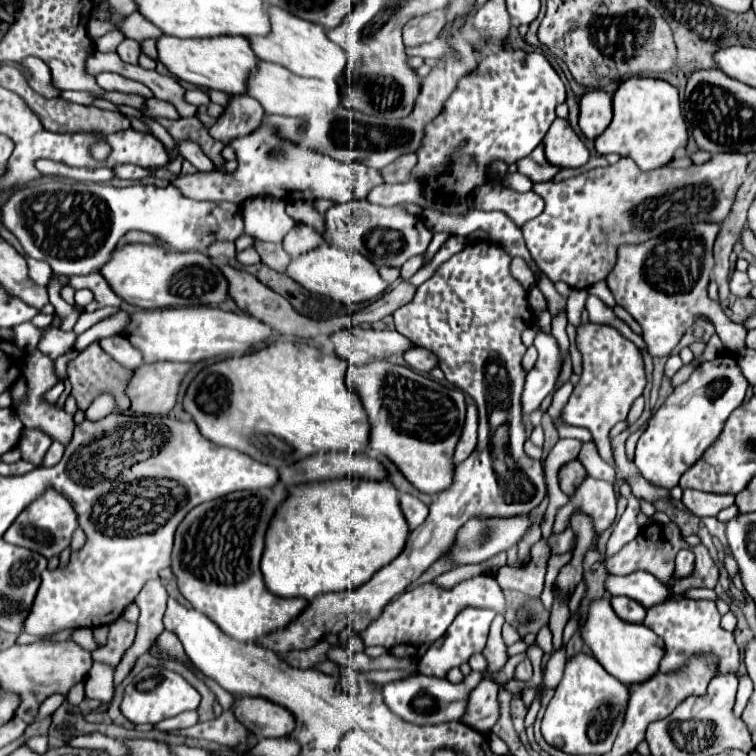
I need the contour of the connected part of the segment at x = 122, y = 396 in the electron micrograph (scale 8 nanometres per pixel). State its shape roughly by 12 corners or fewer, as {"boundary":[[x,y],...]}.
{"boundary":[[92,342],[72,360],[72,394],[86,410],[100,390],[130,412],[134,372]]}

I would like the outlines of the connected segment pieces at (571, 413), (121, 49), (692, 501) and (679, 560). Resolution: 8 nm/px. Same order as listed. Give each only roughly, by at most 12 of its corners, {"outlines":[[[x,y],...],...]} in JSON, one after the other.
{"outlines":[[[582,324],[584,370],[562,418],[608,432],[646,386],[640,350],[612,326]],[[124,38],[116,48],[124,62],[138,62],[140,44]],[[690,488],[682,504],[698,518],[716,516],[734,502],[732,494]],[[680,550],[672,580],[688,578],[694,572],[694,554]]]}

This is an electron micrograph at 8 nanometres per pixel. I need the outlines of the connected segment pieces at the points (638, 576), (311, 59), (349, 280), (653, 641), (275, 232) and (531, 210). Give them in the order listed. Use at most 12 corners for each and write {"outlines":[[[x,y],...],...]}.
{"outlines":[[[648,572],[608,576],[606,590],[646,610],[666,602],[672,586]],[[270,6],[270,38],[250,38],[266,62],[306,78],[360,64],[324,26]],[[322,244],[286,274],[346,306],[388,290],[358,252]],[[606,600],[590,606],[582,638],[626,686],[652,678],[664,640],[620,620]],[[272,196],[242,204],[246,234],[282,242],[296,224]],[[496,180],[470,196],[476,210],[502,210],[518,226],[544,210],[534,192],[516,192]]]}

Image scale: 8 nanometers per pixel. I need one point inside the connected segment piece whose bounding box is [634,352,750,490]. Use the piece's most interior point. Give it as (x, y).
(689, 421)

